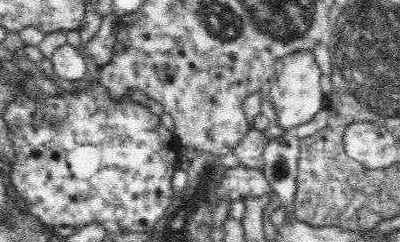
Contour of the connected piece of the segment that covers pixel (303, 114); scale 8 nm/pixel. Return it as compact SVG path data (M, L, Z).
M310 51L292 53L282 57L274 73L269 77L266 92L274 108L274 119L270 124L275 124L283 131L293 131L298 125L310 121L324 105L324 95L320 88L321 71L314 61Z

